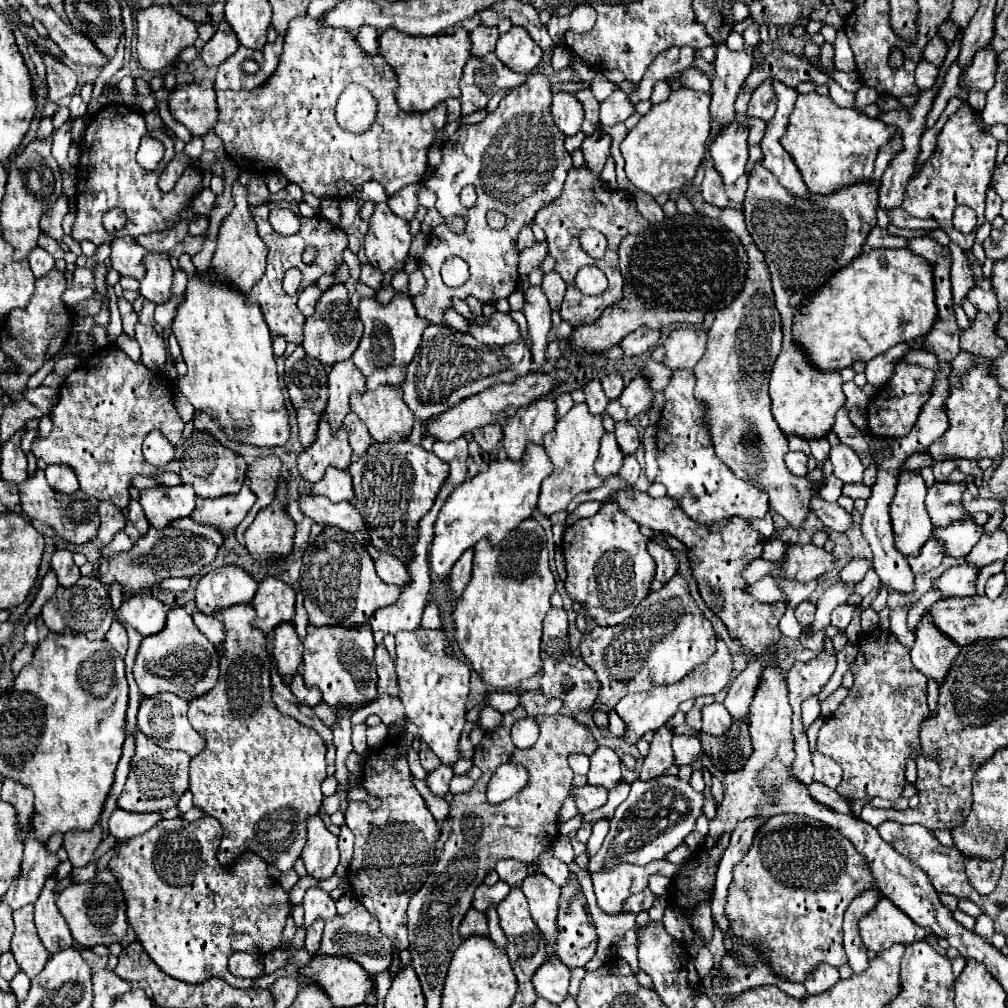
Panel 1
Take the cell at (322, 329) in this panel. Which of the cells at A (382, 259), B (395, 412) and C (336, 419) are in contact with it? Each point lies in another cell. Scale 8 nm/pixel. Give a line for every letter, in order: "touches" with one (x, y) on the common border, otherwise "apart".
A: apart
B: apart
C: touches (339, 361)

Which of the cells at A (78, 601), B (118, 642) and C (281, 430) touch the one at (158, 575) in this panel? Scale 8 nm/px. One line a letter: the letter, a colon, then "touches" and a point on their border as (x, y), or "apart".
A: touches (101, 582)
B: apart
C: apart

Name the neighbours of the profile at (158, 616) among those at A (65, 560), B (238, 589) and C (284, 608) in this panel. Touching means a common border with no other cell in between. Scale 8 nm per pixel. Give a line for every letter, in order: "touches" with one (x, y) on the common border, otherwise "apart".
A: apart
B: apart
C: apart

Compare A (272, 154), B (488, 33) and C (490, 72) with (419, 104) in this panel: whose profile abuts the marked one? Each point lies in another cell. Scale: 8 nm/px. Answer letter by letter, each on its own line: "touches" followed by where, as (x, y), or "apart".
A: touches (397, 83)
B: touches (470, 44)
C: touches (461, 76)

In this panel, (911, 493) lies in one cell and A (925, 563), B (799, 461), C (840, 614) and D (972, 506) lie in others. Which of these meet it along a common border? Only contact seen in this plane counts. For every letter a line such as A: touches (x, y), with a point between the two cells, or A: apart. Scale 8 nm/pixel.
A: touches (920, 549)
B: apart
C: apart
D: apart

